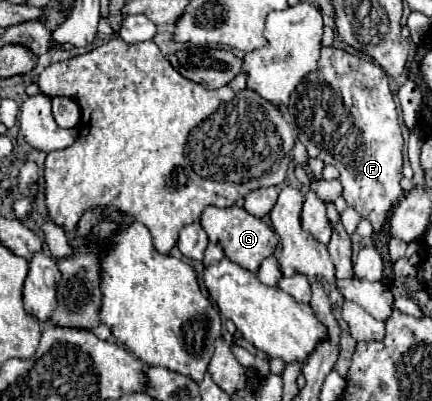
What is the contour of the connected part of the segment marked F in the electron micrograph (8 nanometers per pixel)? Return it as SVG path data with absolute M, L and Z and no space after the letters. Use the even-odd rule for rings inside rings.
M323 46L317 70L307 74L291 94L287 116L295 120L309 158L321 158L341 172L339 180L347 206L369 220L373 228L381 228L389 210L405 198L399 184L403 178L403 136L381 66L341 48Z

